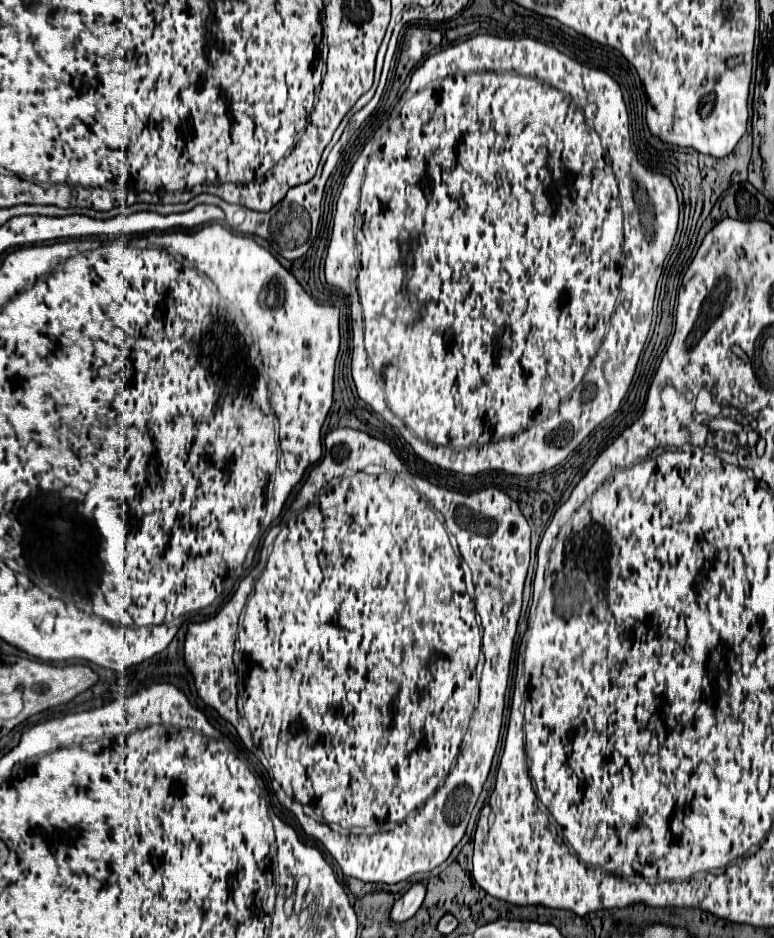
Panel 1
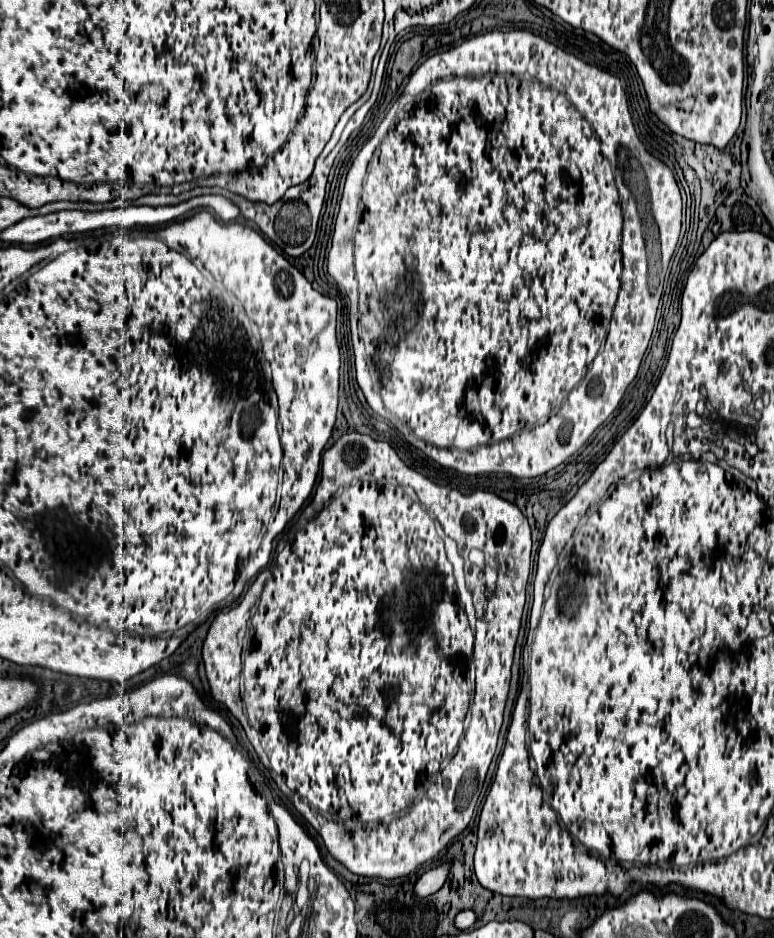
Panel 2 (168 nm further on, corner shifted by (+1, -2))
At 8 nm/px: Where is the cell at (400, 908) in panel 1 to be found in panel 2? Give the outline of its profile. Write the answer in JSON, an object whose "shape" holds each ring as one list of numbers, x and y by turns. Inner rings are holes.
{"shape":[[448,863,436,867,436,869,428,869,426,873,422,873,422,877,418,877,418,881,414,883,414,895,416,897,428,897,434,895,446,881,448,875]]}

